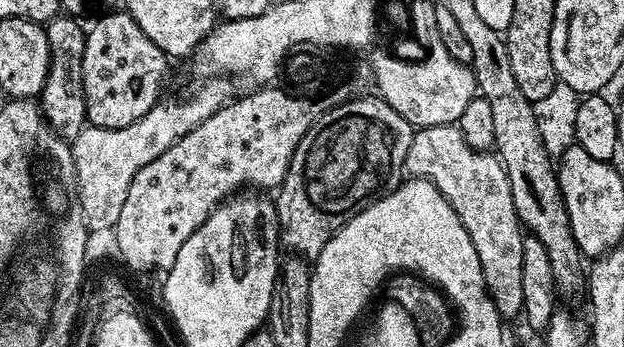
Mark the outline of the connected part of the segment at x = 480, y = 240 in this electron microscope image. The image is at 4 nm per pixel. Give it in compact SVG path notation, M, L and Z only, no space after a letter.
M444 124L414 131L411 146L407 146L405 172L410 177L431 181L445 195L455 214L459 214L463 230L467 230L471 242L475 242L475 254L479 254L479 266L483 266L483 282L491 302L495 302L495 310L502 321L509 322L516 316L518 319L525 311L523 238L526 233L515 214L511 182L507 182L500 159L488 151L480 152L467 146L467 138L463 138L456 124Z

